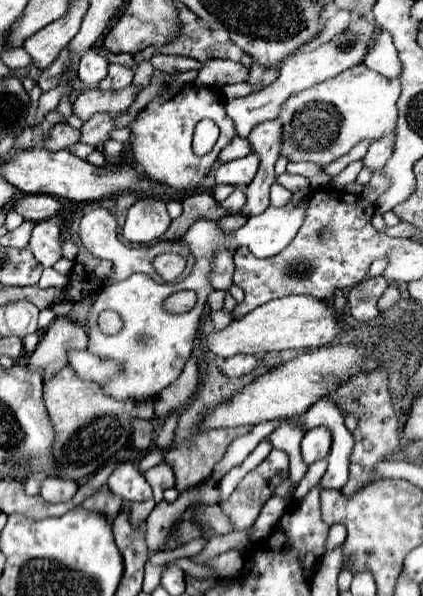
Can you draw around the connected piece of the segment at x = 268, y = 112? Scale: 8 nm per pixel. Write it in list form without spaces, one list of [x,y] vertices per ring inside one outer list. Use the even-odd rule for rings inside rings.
[[[355,16],[351,20],[351,24],[347,26],[345,32],[337,34],[333,40],[329,40],[327,44],[311,50],[311,52],[299,52],[295,54],[293,58],[289,58],[283,66],[281,66],[281,74],[279,78],[269,84],[267,88],[255,92],[255,94],[249,94],[249,96],[243,96],[243,98],[233,98],[233,100],[225,100],[225,112],[227,116],[231,116],[231,120],[235,122],[235,128],[237,128],[237,134],[241,138],[245,138],[259,122],[263,120],[273,120],[279,116],[279,110],[283,108],[283,102],[327,78],[333,78],[335,74],[351,68],[351,66],[357,66],[363,62],[369,46],[371,46],[371,40],[373,40],[373,34],[377,32],[377,22],[371,18],[371,16]]]

